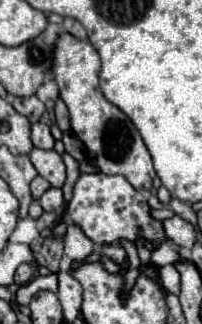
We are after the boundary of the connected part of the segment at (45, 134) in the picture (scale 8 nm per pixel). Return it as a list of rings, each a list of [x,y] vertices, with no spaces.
[[[46,123],[32,125],[32,143],[34,147],[40,147],[40,149],[54,149],[54,137]]]

